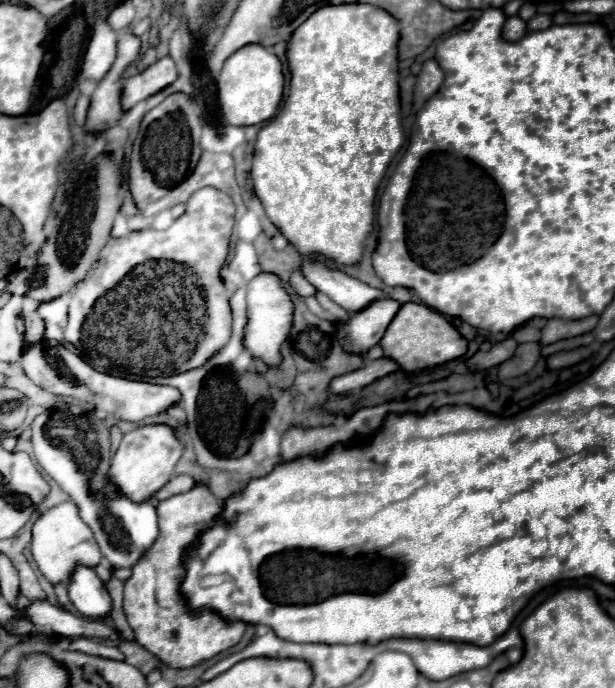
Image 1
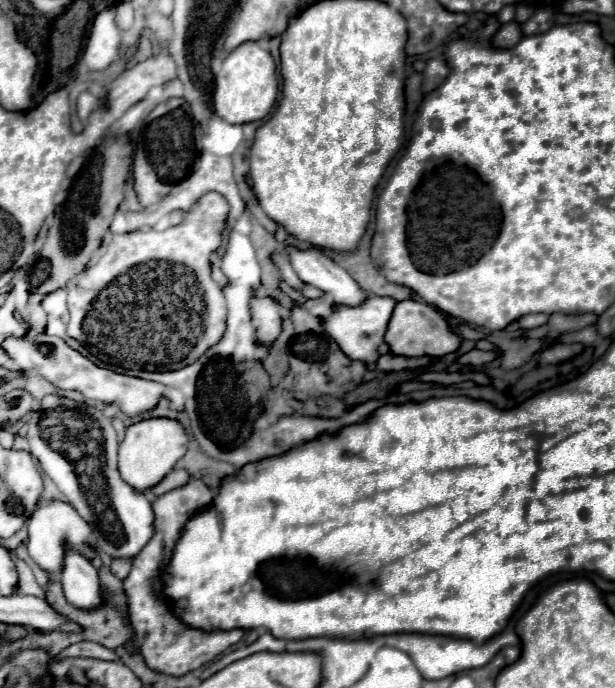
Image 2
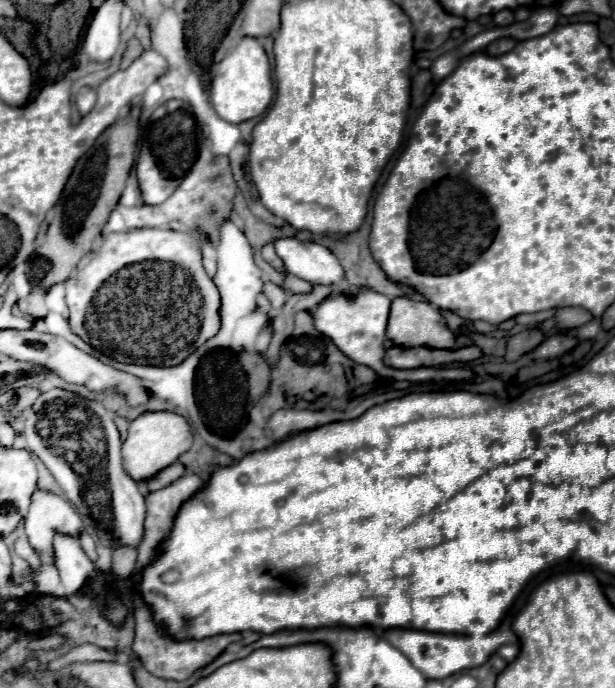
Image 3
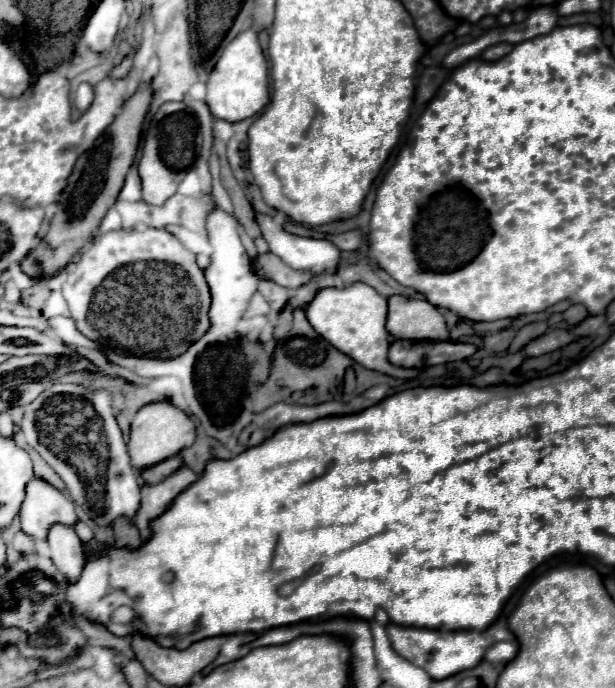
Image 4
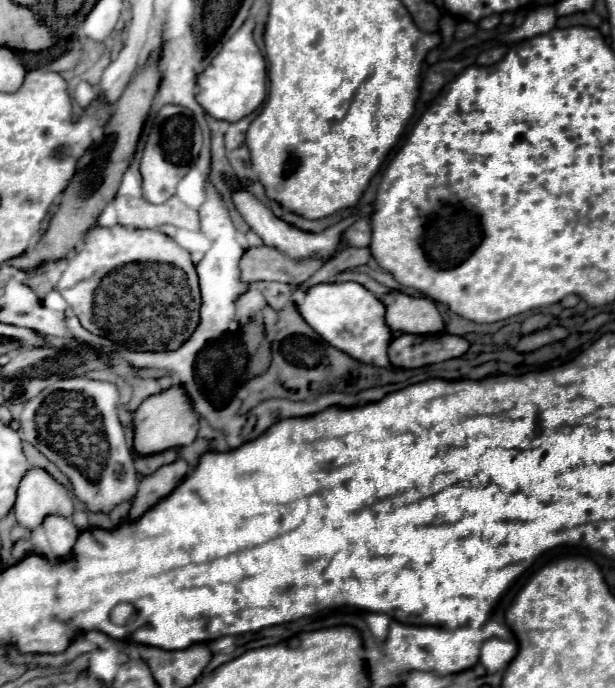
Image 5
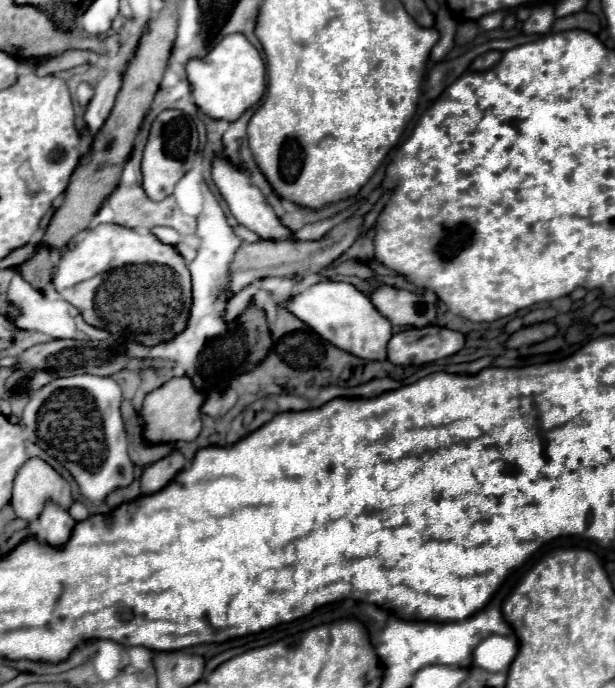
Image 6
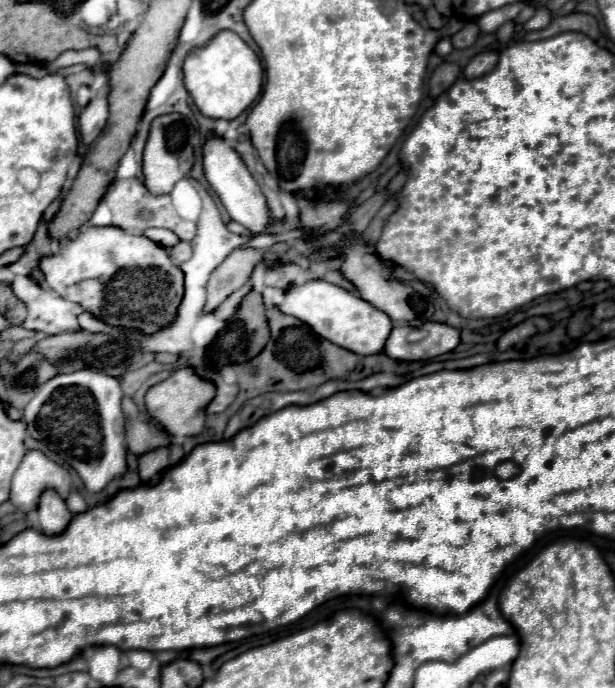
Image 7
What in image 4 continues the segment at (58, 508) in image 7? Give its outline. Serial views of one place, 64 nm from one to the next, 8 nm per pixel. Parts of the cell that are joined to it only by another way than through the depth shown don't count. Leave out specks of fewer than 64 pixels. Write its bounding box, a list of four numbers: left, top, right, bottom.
[48,524,88,584]

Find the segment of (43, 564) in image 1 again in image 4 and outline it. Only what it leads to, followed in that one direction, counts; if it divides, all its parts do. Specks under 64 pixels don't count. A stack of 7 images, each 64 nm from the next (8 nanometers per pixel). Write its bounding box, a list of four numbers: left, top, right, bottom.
[20,478,78,540]

